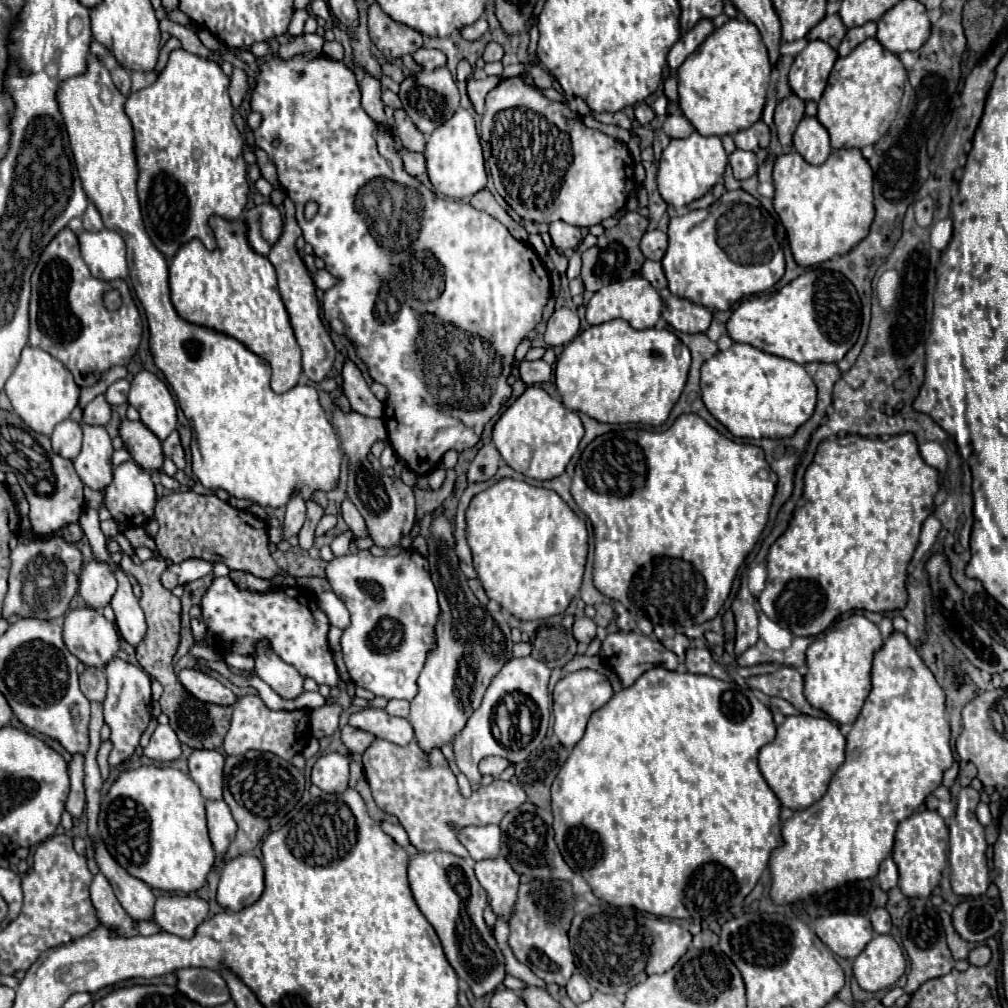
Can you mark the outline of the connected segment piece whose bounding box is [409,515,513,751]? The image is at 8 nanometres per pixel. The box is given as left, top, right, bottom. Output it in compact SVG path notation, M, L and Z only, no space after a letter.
M439 515L429 525L429 571L439 595L439 619L435 625L433 649L427 653L425 667L417 679L419 693L411 701L409 723L413 725L415 739L423 751L453 743L455 733L461 731L469 715L481 705L483 693L499 669L513 657L511 629L503 615L491 617L489 609L477 601L467 585L467 577L459 569L455 555L453 525L445 515Z

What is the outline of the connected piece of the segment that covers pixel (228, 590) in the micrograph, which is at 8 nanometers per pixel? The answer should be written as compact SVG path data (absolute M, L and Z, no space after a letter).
M217 577L203 597L201 611L205 625L217 633L223 651L253 655L257 641L267 639L275 653L285 663L293 665L303 677L311 677L319 685L325 683L329 687L335 687L339 683L337 667L327 643L327 615L317 607L317 603L309 609L307 595L299 589L295 589L295 593L289 593L285 589L273 589L267 593L241 591L229 577Z

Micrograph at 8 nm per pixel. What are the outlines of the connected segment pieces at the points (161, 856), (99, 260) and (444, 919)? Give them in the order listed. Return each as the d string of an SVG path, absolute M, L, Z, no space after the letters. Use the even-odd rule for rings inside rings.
M141 765L137 769L121 771L107 795L101 799L99 835L123 869L127 869L133 877L145 881L149 887L163 891L193 893L201 889L207 881L207 873L215 863L215 851L209 841L205 821L205 799L201 797L195 781L173 767Z
M103 229L97 233L83 231L79 235L81 255L93 273L93 277L103 281L125 279L129 275L127 269L127 249L125 241L119 233Z
M445 851L417 853L409 857L407 879L417 907L425 919L435 927L447 961L457 971L457 977L467 981L471 991L481 997L495 991L505 977L505 959L495 939L483 921L483 909L487 907L487 893L481 889L475 871L475 861L457 857Z

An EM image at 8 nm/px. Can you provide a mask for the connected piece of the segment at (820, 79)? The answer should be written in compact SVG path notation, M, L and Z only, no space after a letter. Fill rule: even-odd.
M809 41L809 45L795 57L789 71L793 93L803 101L819 101L835 59L837 51L825 45L825 41Z

